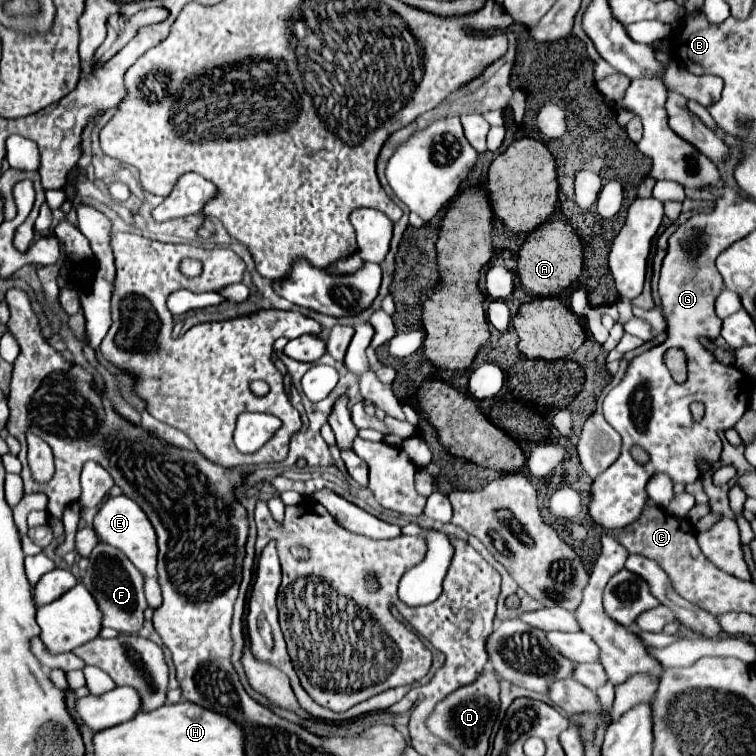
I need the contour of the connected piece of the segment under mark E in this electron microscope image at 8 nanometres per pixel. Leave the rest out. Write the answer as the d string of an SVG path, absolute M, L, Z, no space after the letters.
M125 495L109 497L101 505L99 513L95 515L93 529L95 529L101 543L113 545L119 551L123 551L127 555L127 559L143 573L143 577L145 577L145 597L147 597L147 603L155 609L161 603L161 589L159 589L157 571L155 571L155 565L157 565L157 537L155 537L153 525L149 523L149 519L141 511L141 507Z

